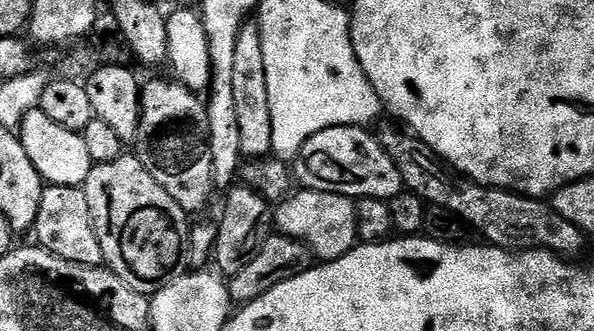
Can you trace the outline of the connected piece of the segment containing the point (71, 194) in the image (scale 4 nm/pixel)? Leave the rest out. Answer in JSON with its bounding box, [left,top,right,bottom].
[34,185,104,266]

